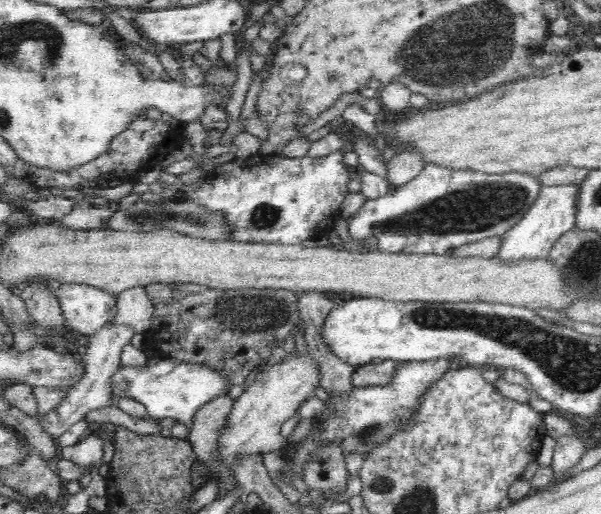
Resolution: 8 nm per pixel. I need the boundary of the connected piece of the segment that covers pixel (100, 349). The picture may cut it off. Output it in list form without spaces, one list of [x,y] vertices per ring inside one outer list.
[[[110,322],[103,324],[95,333],[88,336],[86,349],[80,353],[86,365],[86,374],[76,386],[72,386],[68,390],[68,394],[60,402],[58,408],[44,413],[44,416],[37,422],[44,434],[47,434],[50,438],[58,438],[72,424],[82,420],[89,410],[117,407],[115,393],[112,391],[112,376],[121,366],[120,354],[123,352],[124,346],[132,340],[132,336],[136,333],[134,327],[130,324]]]

